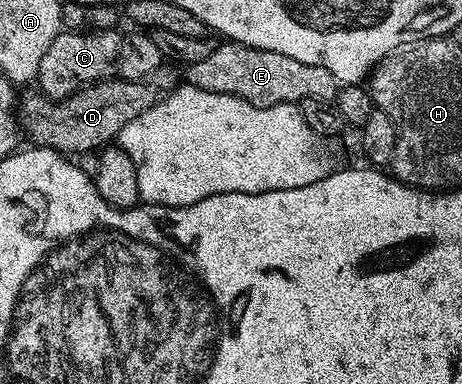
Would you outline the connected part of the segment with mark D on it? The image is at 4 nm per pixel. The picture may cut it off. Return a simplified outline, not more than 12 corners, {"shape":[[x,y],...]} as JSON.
{"shape":[[113,77],[55,101],[23,96],[29,144],[65,157],[111,144],[182,79]]}

